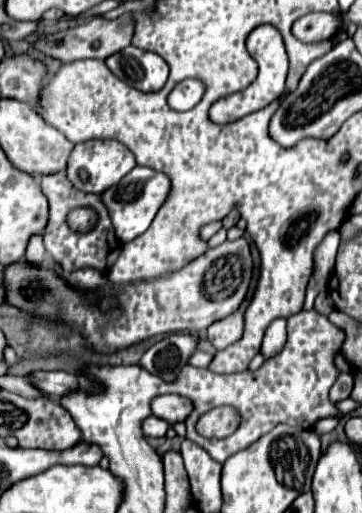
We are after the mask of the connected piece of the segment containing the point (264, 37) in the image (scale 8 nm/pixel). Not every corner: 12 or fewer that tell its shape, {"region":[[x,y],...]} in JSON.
{"region":[[256,27],[248,51],[256,81],[210,107],[212,123],[232,123],[284,93],[288,55],[274,27]]}

